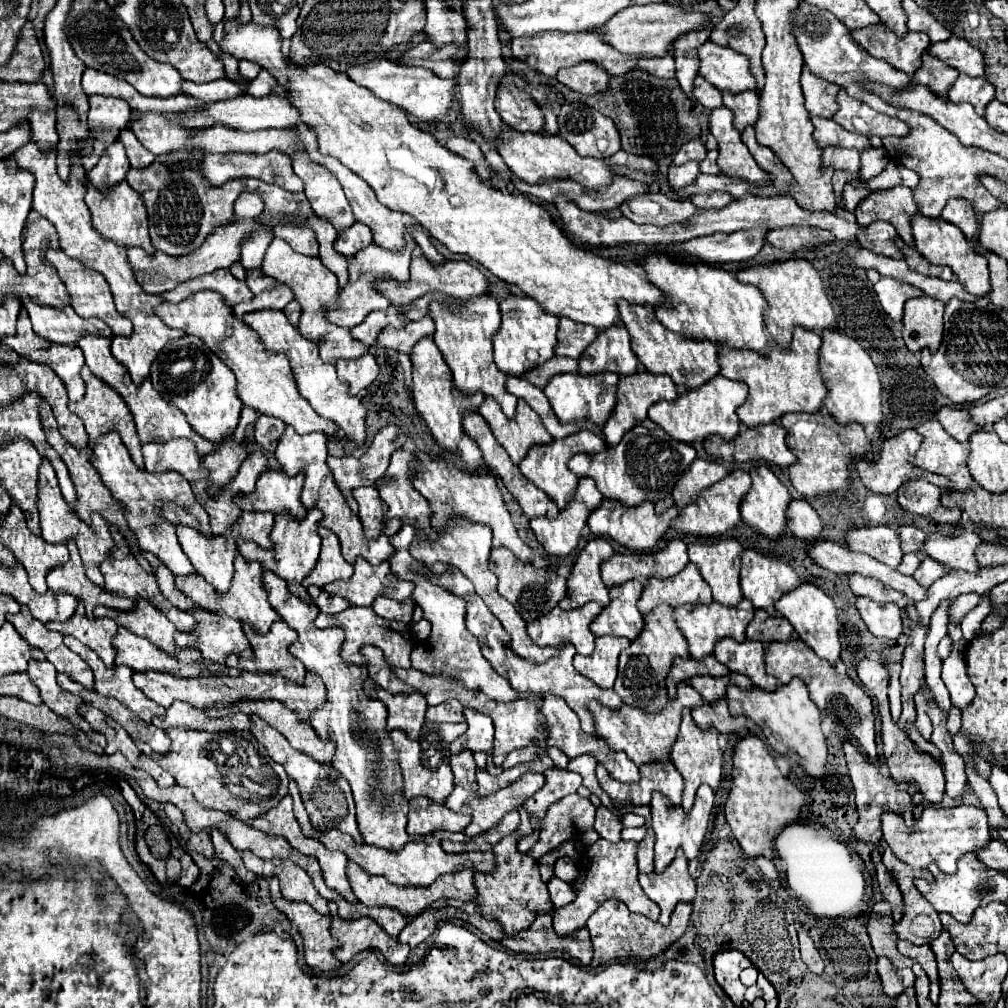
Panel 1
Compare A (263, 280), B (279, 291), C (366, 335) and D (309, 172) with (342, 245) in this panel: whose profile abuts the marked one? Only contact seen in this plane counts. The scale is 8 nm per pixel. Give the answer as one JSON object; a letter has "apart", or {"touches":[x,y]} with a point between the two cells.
{"A":"apart","B":"apart","C":"apart","D":{"touches":[348,226]}}

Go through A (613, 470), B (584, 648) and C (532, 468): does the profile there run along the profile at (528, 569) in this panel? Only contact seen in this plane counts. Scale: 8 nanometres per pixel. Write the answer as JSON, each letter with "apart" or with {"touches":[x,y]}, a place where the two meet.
{"A":"apart","B":{"touches":[542,613]},"C":"apart"}

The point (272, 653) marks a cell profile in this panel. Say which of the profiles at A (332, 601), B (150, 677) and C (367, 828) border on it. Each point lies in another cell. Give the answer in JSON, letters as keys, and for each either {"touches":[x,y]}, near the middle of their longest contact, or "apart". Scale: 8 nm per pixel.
{"A":"apart","B":{"touches":[277,672]},"C":{"touches":[293,642]}}

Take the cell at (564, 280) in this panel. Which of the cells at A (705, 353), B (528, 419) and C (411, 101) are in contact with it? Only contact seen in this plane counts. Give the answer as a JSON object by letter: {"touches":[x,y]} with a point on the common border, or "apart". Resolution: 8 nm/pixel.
{"A":{"touches":[629,302]},"B":"apart","C":{"touches":[375,94]}}

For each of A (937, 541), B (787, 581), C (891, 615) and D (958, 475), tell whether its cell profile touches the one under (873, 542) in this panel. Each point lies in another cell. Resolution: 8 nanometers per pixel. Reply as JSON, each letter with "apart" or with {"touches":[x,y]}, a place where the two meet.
{"A":"apart","B":"apart","C":"apart","D":"apart"}

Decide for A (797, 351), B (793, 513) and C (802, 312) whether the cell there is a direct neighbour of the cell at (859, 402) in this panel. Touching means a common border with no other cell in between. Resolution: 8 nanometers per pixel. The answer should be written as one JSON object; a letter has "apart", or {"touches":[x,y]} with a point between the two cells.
{"A":{"touches":[819,371]},"B":"apart","C":{"touches":[827,328]}}

